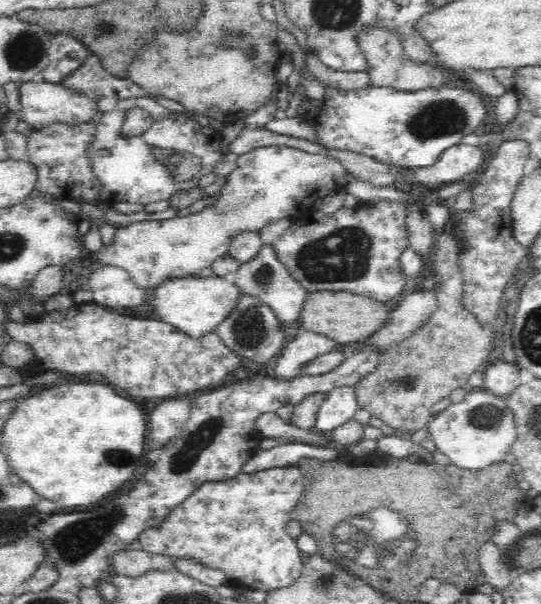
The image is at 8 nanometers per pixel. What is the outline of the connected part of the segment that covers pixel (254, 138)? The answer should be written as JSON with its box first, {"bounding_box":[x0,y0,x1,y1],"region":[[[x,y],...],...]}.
{"bounding_box":[230,126,327,155],"region":[[[247,126],[241,128],[239,135],[231,144],[230,149],[232,152],[235,152],[235,154],[242,155],[246,152],[251,152],[256,148],[277,144],[284,144],[285,146],[290,145],[293,148],[298,148],[305,152],[322,152],[323,154],[327,154],[325,147],[321,147],[321,145],[311,143],[307,140],[297,140],[297,138],[281,136],[281,134],[275,134],[266,128],[251,129]]]}

